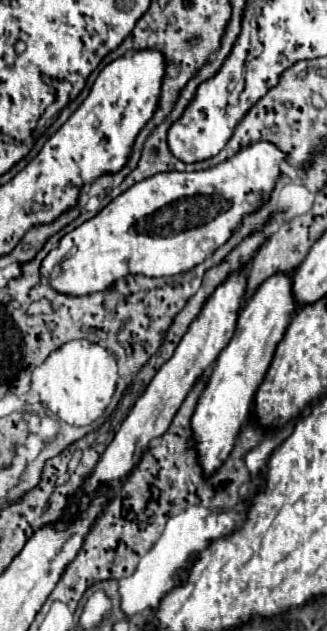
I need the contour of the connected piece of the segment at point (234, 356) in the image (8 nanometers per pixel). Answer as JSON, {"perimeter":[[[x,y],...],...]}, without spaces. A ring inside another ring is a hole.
{"perimeter":[[[273,274],[269,276],[255,294],[247,300],[241,316],[237,320],[237,330],[229,344],[217,356],[211,376],[207,380],[207,388],[201,394],[197,410],[193,414],[193,438],[197,442],[199,464],[203,472],[209,476],[213,474],[233,450],[237,434],[251,412],[253,394],[257,392],[265,372],[271,364],[275,346],[283,338],[293,312],[297,310],[297,302],[291,290],[291,274]]]}

